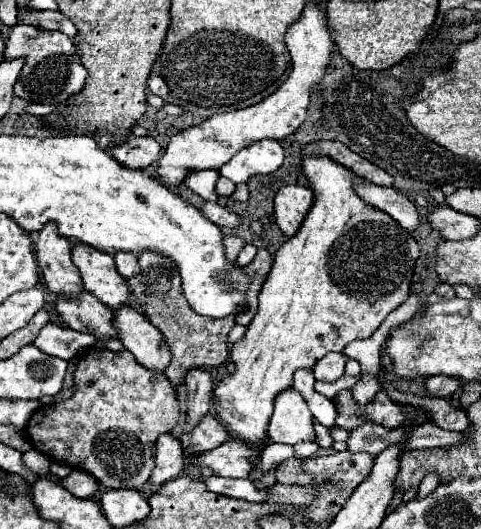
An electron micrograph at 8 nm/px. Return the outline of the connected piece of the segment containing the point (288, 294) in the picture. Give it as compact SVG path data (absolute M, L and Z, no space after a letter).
M300 154L300 164L296 170L308 180L308 186L314 192L312 208L308 210L298 232L278 248L272 270L258 294L258 312L244 338L232 346L230 356L236 370L228 374L214 390L216 416L228 432L244 440L256 452L258 458L250 478L258 478L266 488L276 484L276 472L270 470L262 474L262 470L258 470L258 462L262 450L268 446L268 424L276 396L294 386L296 370L310 370L328 352L342 352L348 342L368 338L382 324L382 320L408 298L414 266L420 254L420 248L410 232L402 230L398 222L394 222L388 214L382 214L382 210L374 210L374 206L366 206L366 202L358 198L354 182L362 178L356 172L338 164L330 156L306 154Z

